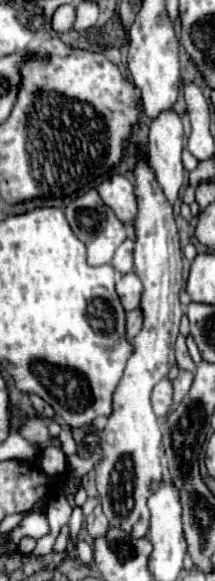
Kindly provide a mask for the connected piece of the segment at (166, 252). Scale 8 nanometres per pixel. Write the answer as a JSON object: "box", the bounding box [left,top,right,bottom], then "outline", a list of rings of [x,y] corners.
{"box":[97,160,183,538],"outline":[[[139,160],[135,168],[135,194],[139,200],[139,212],[135,220],[135,274],[143,282],[141,308],[145,322],[141,332],[133,338],[135,352],[129,358],[123,378],[113,394],[113,414],[101,434],[103,458],[97,468],[97,492],[103,512],[111,526],[125,530],[133,538],[143,538],[149,532],[149,508],[147,498],[159,488],[161,466],[161,428],[151,408],[151,390],[169,374],[175,366],[173,338],[179,334],[179,320],[183,316],[179,292],[183,286],[181,276],[181,244],[173,210],[169,212],[169,200],[155,180],[155,172],[149,162]]]}

